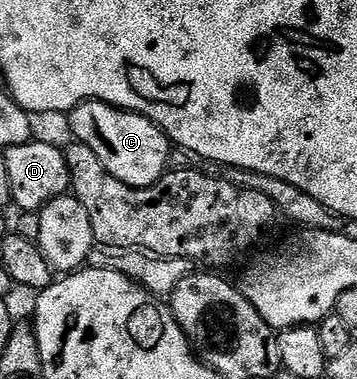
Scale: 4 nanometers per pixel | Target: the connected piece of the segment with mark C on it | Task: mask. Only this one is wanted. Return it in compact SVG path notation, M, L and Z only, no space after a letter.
M98 99L78 103L69 113L71 131L78 142L89 145L101 161L101 165L117 181L130 187L151 187L163 178L168 170L167 158L173 152L173 144L158 125L149 121L142 113L128 111L122 107L111 107Z

